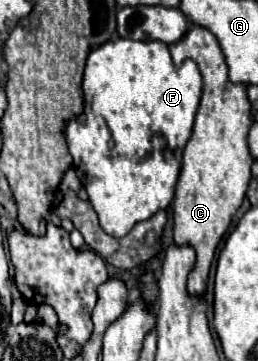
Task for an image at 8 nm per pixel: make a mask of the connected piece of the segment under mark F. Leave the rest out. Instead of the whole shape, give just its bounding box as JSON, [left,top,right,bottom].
[66,39,202,237]

